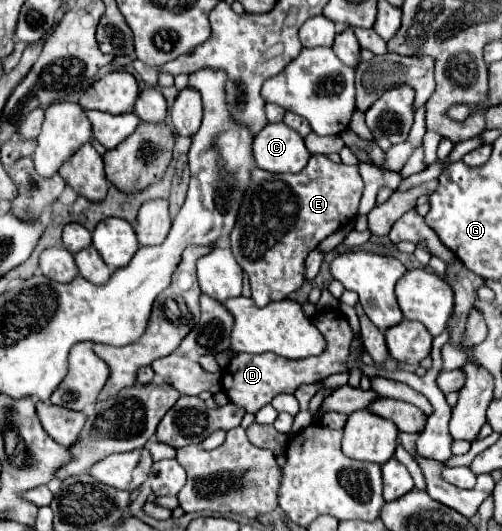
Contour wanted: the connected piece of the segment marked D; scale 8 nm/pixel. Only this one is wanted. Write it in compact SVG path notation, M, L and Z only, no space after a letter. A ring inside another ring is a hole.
M338 309L322 311L314 315L314 325L320 329L320 333L326 337L328 347L322 355L306 357L306 359L284 359L274 353L262 353L262 355L250 355L250 353L236 353L226 369L222 371L222 385L224 391L236 407L242 407L248 413L256 413L260 407L268 405L272 397L278 393L294 393L300 385L318 383L326 379L332 373L346 373L348 371L348 355L350 355L350 343L354 339L352 327L342 315L336 315Z

